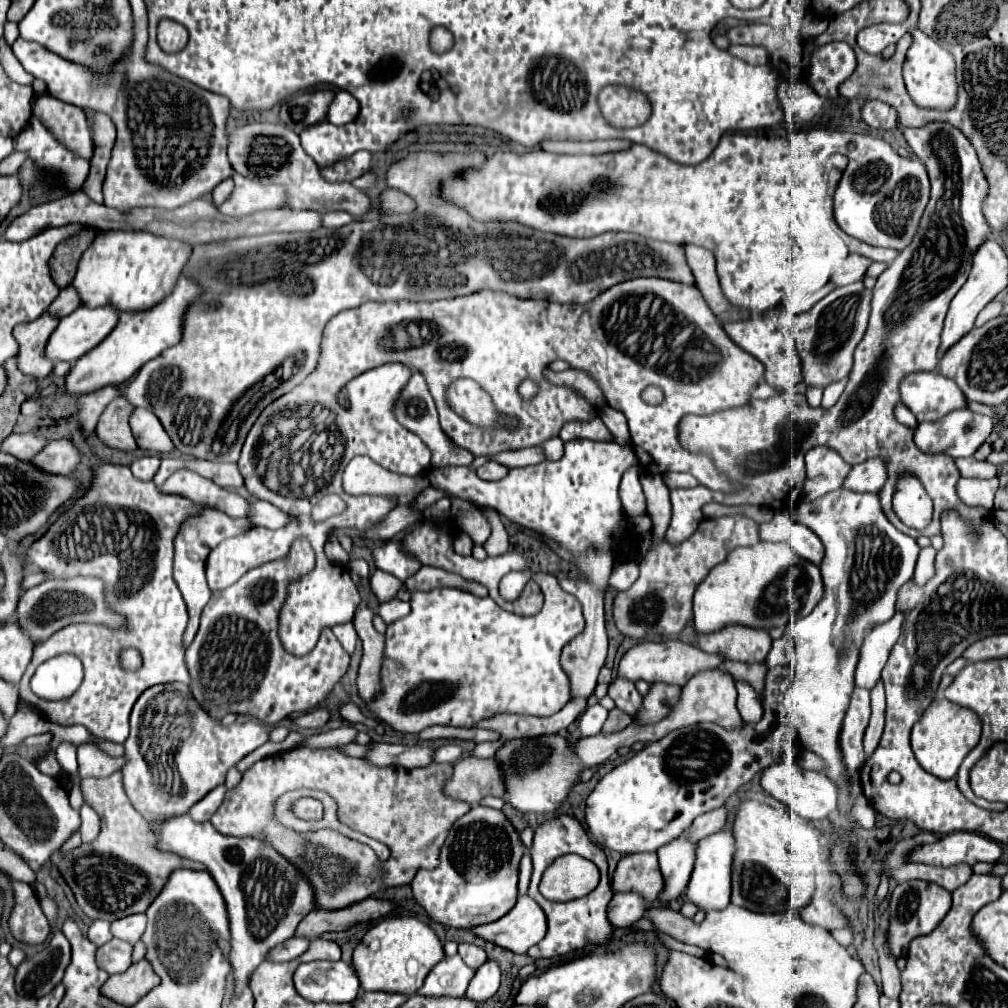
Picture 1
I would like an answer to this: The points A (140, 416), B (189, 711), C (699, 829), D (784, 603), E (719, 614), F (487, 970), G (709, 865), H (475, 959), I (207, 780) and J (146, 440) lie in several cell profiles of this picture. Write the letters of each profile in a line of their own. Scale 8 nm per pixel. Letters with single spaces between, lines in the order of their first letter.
A J
B I
C
D E
F
G
H

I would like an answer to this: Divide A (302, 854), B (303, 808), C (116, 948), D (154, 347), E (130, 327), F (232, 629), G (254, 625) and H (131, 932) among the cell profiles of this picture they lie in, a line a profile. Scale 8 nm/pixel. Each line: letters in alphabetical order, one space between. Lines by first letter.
A
B
C
D E
F G
H

